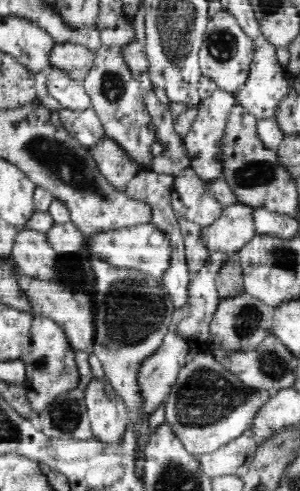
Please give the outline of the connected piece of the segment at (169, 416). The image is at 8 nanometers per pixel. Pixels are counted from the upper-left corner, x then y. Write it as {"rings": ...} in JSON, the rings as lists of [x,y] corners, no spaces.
{"rings":[[[202,350],[190,356],[179,371],[172,392],[165,402],[165,419],[171,431],[189,455],[201,457],[214,453],[229,441],[246,433],[254,409],[257,409],[269,394],[246,388],[241,380],[224,367],[213,356],[214,351]]]}

